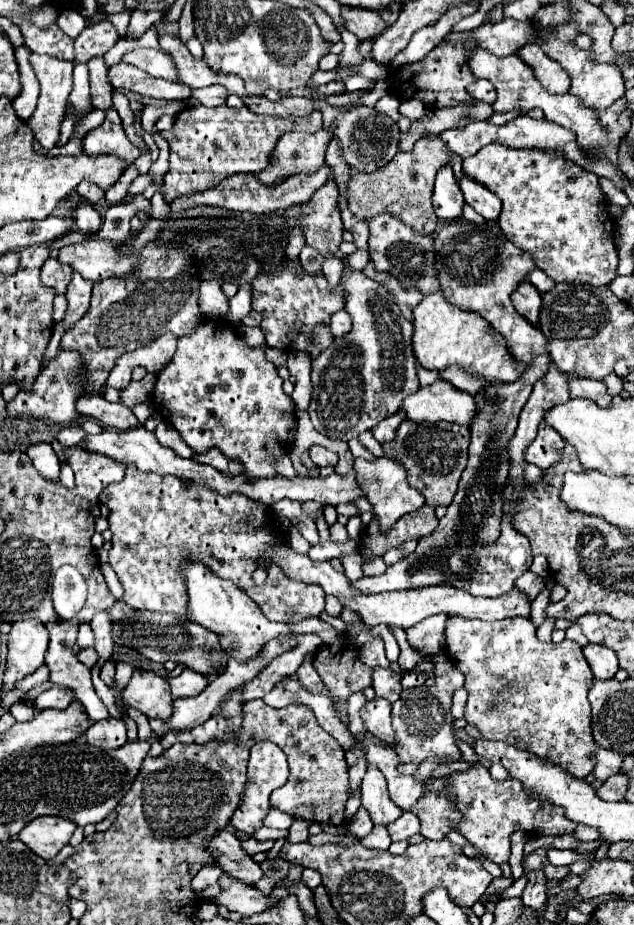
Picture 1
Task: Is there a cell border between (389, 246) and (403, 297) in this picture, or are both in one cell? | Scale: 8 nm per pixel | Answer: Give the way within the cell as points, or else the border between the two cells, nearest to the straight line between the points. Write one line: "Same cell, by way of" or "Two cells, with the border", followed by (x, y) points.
Two cells, with the border (370, 261), (372, 261), (376, 272), (391, 274), (404, 288), (414, 287), (424, 295)

